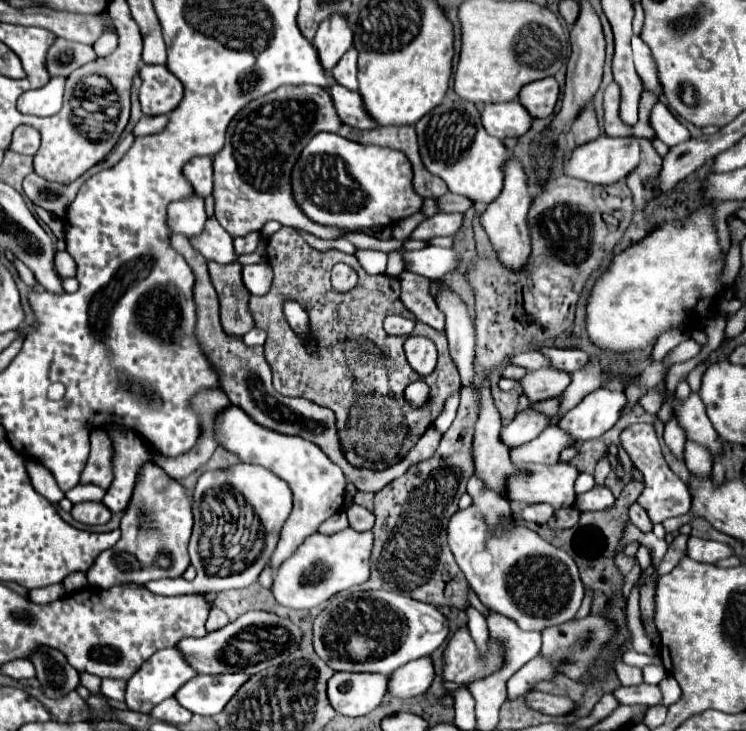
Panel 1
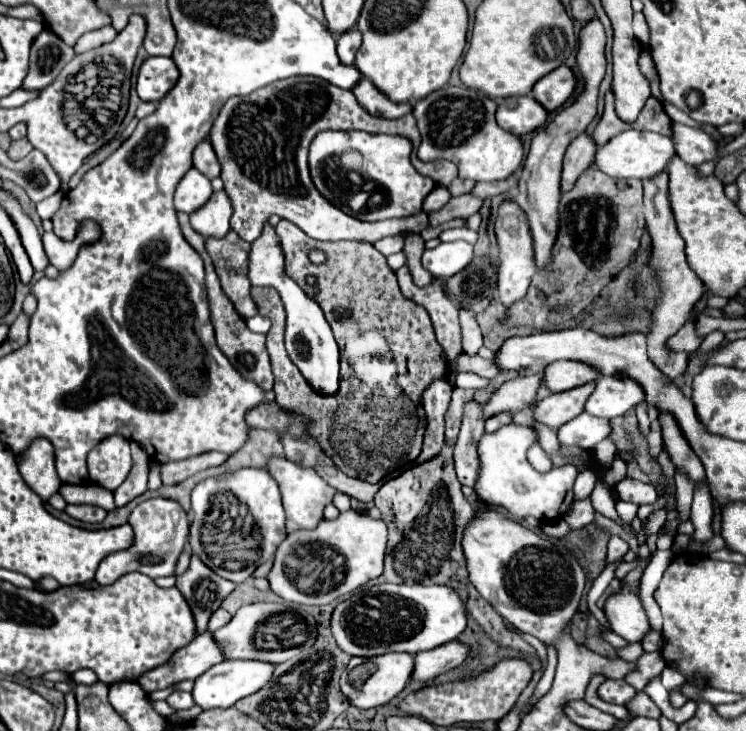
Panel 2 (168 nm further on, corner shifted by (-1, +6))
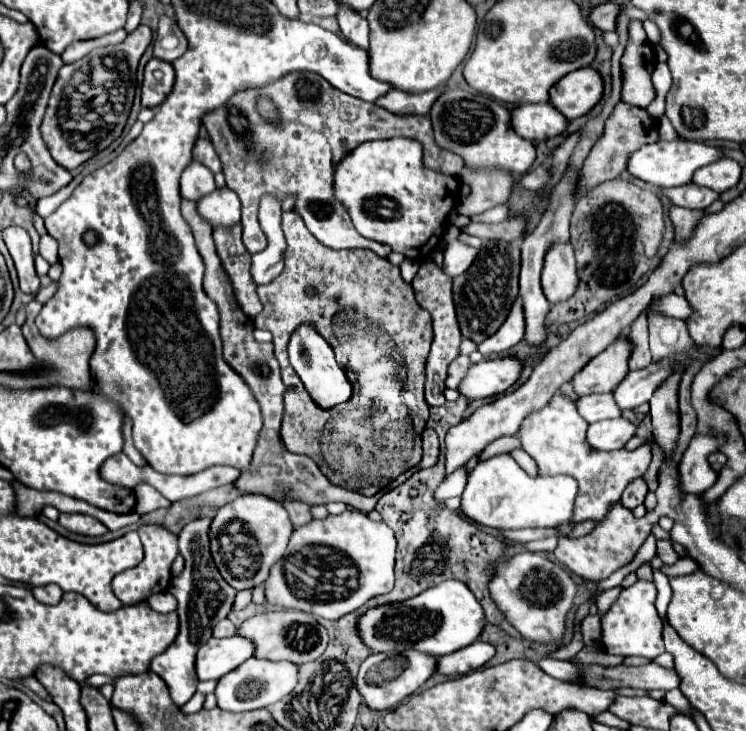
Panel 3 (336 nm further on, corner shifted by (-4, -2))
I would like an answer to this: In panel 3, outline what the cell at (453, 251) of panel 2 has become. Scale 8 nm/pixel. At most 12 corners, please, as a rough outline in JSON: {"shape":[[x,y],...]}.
{"shape":[[448,224],[441,270],[451,278],[473,264],[477,250],[459,242],[459,228]]}

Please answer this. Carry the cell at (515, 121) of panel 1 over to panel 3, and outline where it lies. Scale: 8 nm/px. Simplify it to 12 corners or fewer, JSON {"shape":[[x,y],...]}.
{"shape":[[551,104],[511,110],[513,130],[527,140],[547,140],[567,126]]}

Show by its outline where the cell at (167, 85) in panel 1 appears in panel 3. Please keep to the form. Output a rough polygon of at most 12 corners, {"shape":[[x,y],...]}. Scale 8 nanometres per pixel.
{"shape":[[169,62],[145,66],[143,106],[159,106],[175,84]]}

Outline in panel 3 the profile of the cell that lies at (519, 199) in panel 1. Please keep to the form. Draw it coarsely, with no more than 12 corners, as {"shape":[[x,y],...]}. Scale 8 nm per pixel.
{"shape":[[517,296],[501,328],[479,344],[481,354],[503,354],[525,334]]}

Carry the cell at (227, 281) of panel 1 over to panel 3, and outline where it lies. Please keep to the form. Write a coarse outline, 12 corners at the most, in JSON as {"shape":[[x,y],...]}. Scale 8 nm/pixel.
{"shape":[[241,224],[215,228],[217,254],[237,304],[255,318],[263,306],[249,272]]}

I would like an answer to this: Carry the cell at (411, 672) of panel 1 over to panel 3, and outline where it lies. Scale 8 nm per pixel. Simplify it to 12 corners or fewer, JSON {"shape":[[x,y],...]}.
{"shape":[[473,642],[437,658],[435,674],[461,676],[481,668],[495,648]]}

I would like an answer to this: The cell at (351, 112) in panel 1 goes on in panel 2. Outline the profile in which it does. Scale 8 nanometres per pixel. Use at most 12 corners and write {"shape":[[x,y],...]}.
{"shape":[[366,78],[352,92],[370,114],[400,118],[412,104],[386,100]]}

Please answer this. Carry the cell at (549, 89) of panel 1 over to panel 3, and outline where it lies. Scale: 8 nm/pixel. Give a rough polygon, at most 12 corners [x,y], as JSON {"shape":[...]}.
{"shape":[[593,68],[563,76],[549,102],[565,116],[587,114],[601,98]]}

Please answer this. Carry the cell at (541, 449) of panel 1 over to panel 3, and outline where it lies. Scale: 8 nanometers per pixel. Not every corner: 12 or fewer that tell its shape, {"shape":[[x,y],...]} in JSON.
{"shape":[[625,418],[589,424],[587,442],[619,450],[635,434]]}

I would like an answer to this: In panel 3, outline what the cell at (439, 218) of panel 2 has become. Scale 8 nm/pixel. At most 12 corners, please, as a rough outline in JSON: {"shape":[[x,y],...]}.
{"shape":[[469,172],[471,194],[455,212],[471,218],[507,202],[515,178],[501,172]]}

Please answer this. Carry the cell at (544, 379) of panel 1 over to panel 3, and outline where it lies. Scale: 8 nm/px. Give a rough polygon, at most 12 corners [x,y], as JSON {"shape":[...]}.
{"shape":[[627,338],[607,346],[573,376],[579,398],[611,392],[625,378]]}

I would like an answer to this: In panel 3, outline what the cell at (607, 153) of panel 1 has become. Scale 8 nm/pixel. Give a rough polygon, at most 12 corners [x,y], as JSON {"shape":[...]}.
{"shape":[[659,140],[629,156],[627,172],[673,188],[723,154],[709,144]]}

